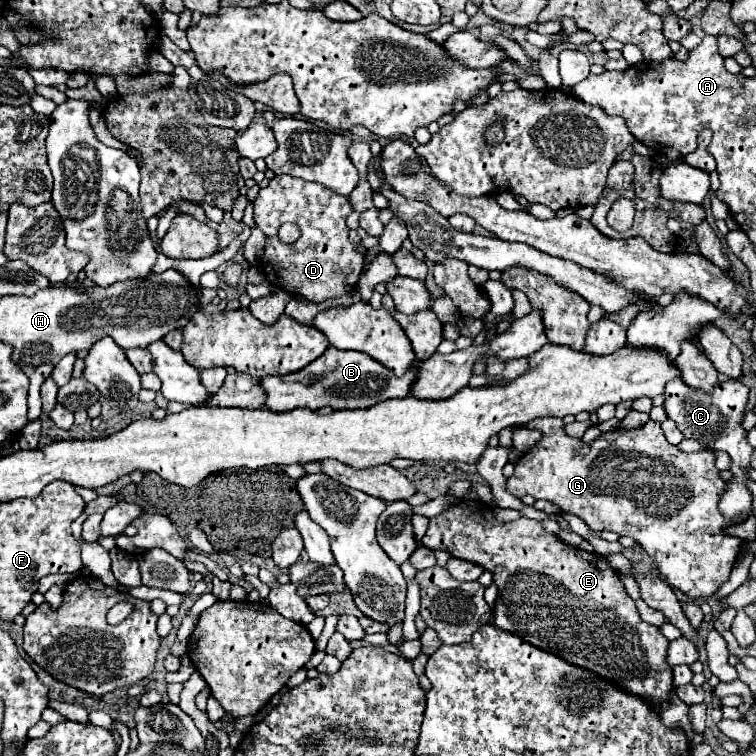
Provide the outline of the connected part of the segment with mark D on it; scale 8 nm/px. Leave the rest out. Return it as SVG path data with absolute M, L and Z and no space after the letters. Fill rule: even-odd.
M287 174L275 176L267 188L259 190L253 204L255 224L267 236L265 254L261 258L267 282L311 302L323 302L353 292L363 270L363 254L349 242L345 218L351 212L353 206L349 196L335 194L321 184L305 182ZM285 222L293 222L301 228L301 238L291 246L277 240L277 230Z

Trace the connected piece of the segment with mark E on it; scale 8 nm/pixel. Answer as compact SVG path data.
M461 500L453 508L429 518L427 532L421 540L431 550L445 550L459 560L467 560L483 566L493 574L493 582L499 590L493 624L509 634L515 634L535 648L551 652L565 662L585 668L595 676L613 682L627 694L639 696L653 708L661 708L673 696L673 672L665 662L669 640L657 626L645 624L637 614L635 602L627 596L617 572L599 554L587 554L561 542L549 534L539 522L529 518L517 518L513 522L499 522L489 504L481 500Z

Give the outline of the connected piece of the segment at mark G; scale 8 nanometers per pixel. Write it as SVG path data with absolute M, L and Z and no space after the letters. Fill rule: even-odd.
M537 420L527 428L541 430L543 438L515 462L515 474L507 480L507 490L513 496L521 498L531 494L537 500L549 500L557 504L561 512L579 516L593 532L611 530L619 536L631 536L655 560L665 582L671 588L689 594L689 598L709 598L729 580L731 568L741 550L741 538L723 532L733 524L733 520L725 518L717 506L727 484L721 480L715 466L715 452L681 452L665 440L661 424L653 420L635 428L633 438L619 438L619 446L597 448L567 436L561 420Z

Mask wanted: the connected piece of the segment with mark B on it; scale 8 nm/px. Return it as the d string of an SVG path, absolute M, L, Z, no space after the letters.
M329 346L325 354L307 364L303 370L287 376L265 376L261 378L261 386L265 386L267 392L267 408L273 412L289 412L295 408L319 410L321 406L331 406L333 410L347 410L373 406L389 398L405 398L409 396L415 380L417 362L403 376L395 376L389 368L363 352L337 350L335 346Z

